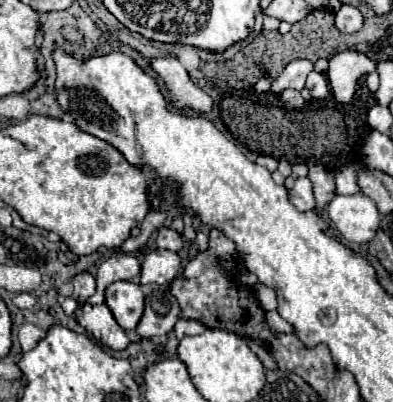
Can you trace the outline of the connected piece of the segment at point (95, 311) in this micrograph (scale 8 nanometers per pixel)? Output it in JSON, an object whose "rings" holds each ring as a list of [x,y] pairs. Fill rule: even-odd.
{"rings":[[[84,302],[82,308],[76,312],[76,320],[82,328],[86,328],[88,334],[92,334],[100,344],[112,350],[124,350],[130,344],[130,338],[118,326],[106,304],[92,306]]]}

